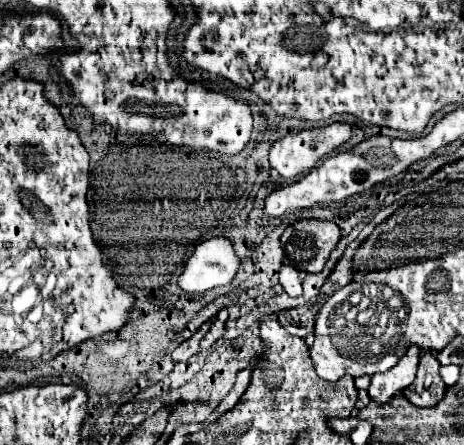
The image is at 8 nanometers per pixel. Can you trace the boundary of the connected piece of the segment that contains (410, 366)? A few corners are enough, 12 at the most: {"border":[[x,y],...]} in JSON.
{"border":[[409,346],[397,366],[375,374],[367,390],[387,404],[415,380],[419,354]]}

